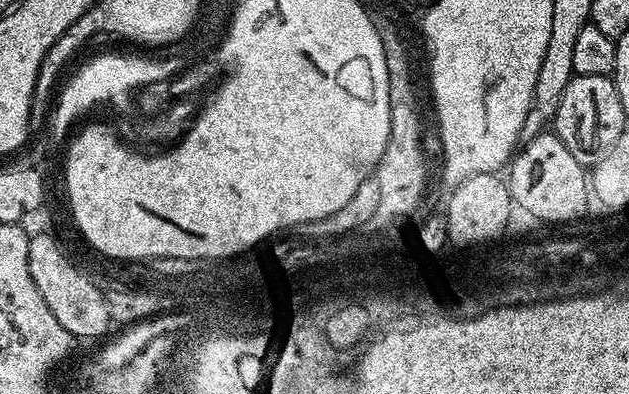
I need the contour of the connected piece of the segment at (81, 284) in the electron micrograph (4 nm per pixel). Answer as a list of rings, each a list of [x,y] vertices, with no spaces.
[[[34,232],[29,238],[29,266],[31,279],[35,279],[35,287],[39,287],[39,295],[47,307],[51,307],[51,315],[67,327],[74,339],[81,337],[101,337],[111,327],[106,294],[97,290],[97,283],[89,278],[82,279],[78,273],[66,265],[68,259],[63,259],[50,240],[50,232]]]

